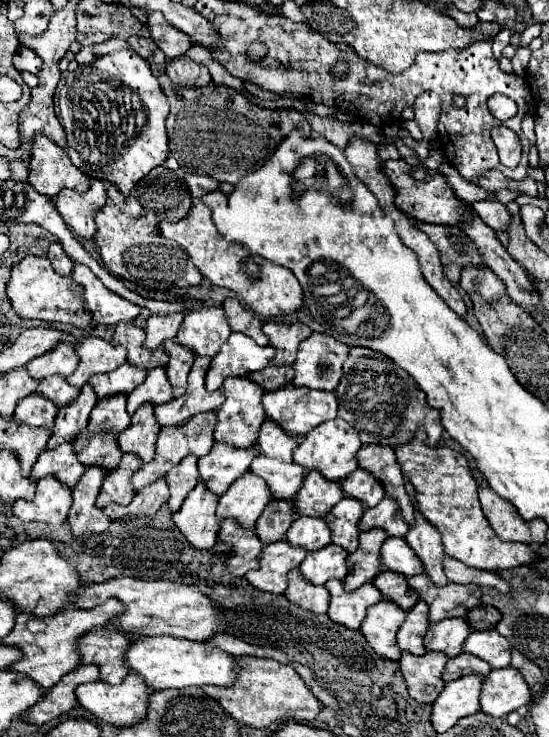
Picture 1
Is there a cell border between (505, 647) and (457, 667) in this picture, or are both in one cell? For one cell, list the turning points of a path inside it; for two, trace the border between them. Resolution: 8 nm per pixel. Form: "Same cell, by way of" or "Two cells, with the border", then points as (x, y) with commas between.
Two cells, with the border (463, 652), (468, 652), (469, 654), (476, 655), (477, 658), (484, 659), (484, 661), (488, 662), (489, 666), (492, 666), (493, 668)

